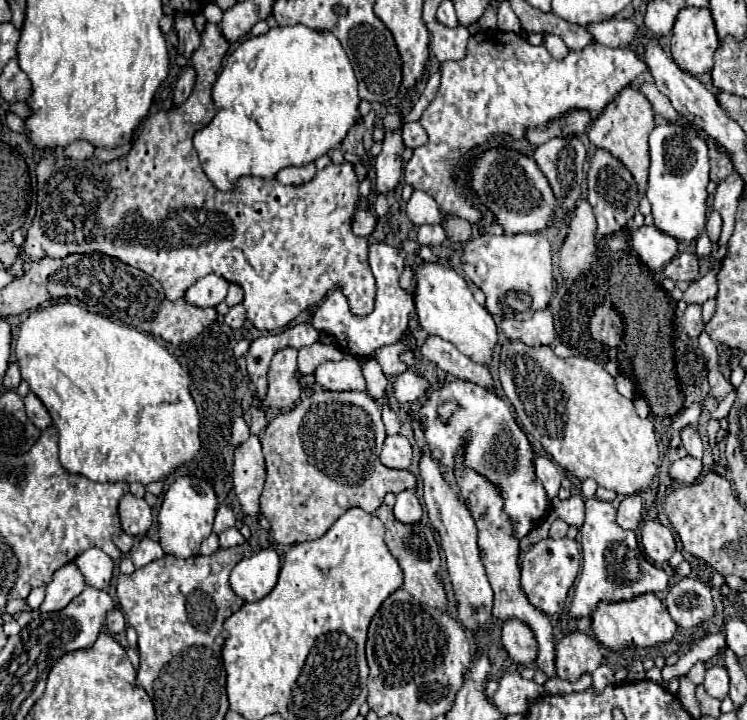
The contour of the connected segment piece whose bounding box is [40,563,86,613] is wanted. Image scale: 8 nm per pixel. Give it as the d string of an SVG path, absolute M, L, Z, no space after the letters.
M74 563L60 567L54 573L54 579L46 587L46 597L40 605L42 613L64 609L74 597L78 597L85 588L84 577Z

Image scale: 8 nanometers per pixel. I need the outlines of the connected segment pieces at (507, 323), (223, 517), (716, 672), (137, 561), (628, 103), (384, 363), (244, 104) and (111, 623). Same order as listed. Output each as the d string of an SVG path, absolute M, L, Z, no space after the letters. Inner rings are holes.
M536 311L530 319L526 321L516 321L516 319L504 319L502 327L504 335L512 341L522 341L528 347L540 347L540 345L550 345L556 337L554 333L554 321L552 313L546 311Z
M226 505L218 507L216 519L214 519L214 533L222 533L222 531L226 531L226 529L234 527L234 525L236 525L236 517L234 517L232 509L230 509L230 507L226 507Z
M710 665L708 671L706 671L706 679L704 679L704 687L706 691L716 697L716 699L726 699L728 697L728 683L730 683L730 677L728 677L728 671L722 667L722 665Z
M144 537L144 539L140 539L140 541L130 549L128 555L130 555L130 559L132 559L132 563L134 563L136 567L144 567L144 565L152 563L154 559L160 559L160 557L164 555L164 551L162 551L160 543Z
M626 87L610 101L610 105L604 107L604 111L594 119L594 123L590 125L590 131L588 131L588 137L596 147L612 153L632 173L632 177L638 185L638 191L642 195L646 193L646 183L648 183L648 163L650 163L648 135L652 129L654 129L654 109L652 109L650 101L640 91Z
M402 339L402 341L394 343L394 345L384 345L384 347L376 349L374 359L380 363L380 367L384 369L386 375L394 377L394 375L400 375L400 373L404 373L408 369L406 363L400 361L400 353L406 351L406 349L408 349L408 343Z
M306 25L276 27L266 35L242 41L218 75L212 99L216 115L194 133L194 147L208 179L216 189L226 193L234 189L240 177L252 175L272 179L280 169L308 165L330 149L336 149L348 129L358 121L360 103L354 69L340 41L328 31L314 31Z
M114 608L108 613L105 625L113 635L125 631L125 619L119 608Z

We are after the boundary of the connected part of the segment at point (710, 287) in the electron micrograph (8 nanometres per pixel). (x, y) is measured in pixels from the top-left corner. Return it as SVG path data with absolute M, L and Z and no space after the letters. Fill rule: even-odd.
M718 263L710 273L706 273L702 279L690 283L690 287L684 291L684 301L686 301L688 305L690 305L690 303L702 305L704 301L708 301L708 299L712 299L712 297L716 295L716 291L718 291L718 285L716 285L718 267L720 267L720 263Z

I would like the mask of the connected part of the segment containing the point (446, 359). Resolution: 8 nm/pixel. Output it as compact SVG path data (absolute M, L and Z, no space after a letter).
M428 337L422 345L422 355L428 357L434 365L438 365L442 371L456 379L466 379L472 383L478 383L490 391L494 391L494 379L488 367L474 363L466 355L462 355L452 343L440 339L440 337Z

